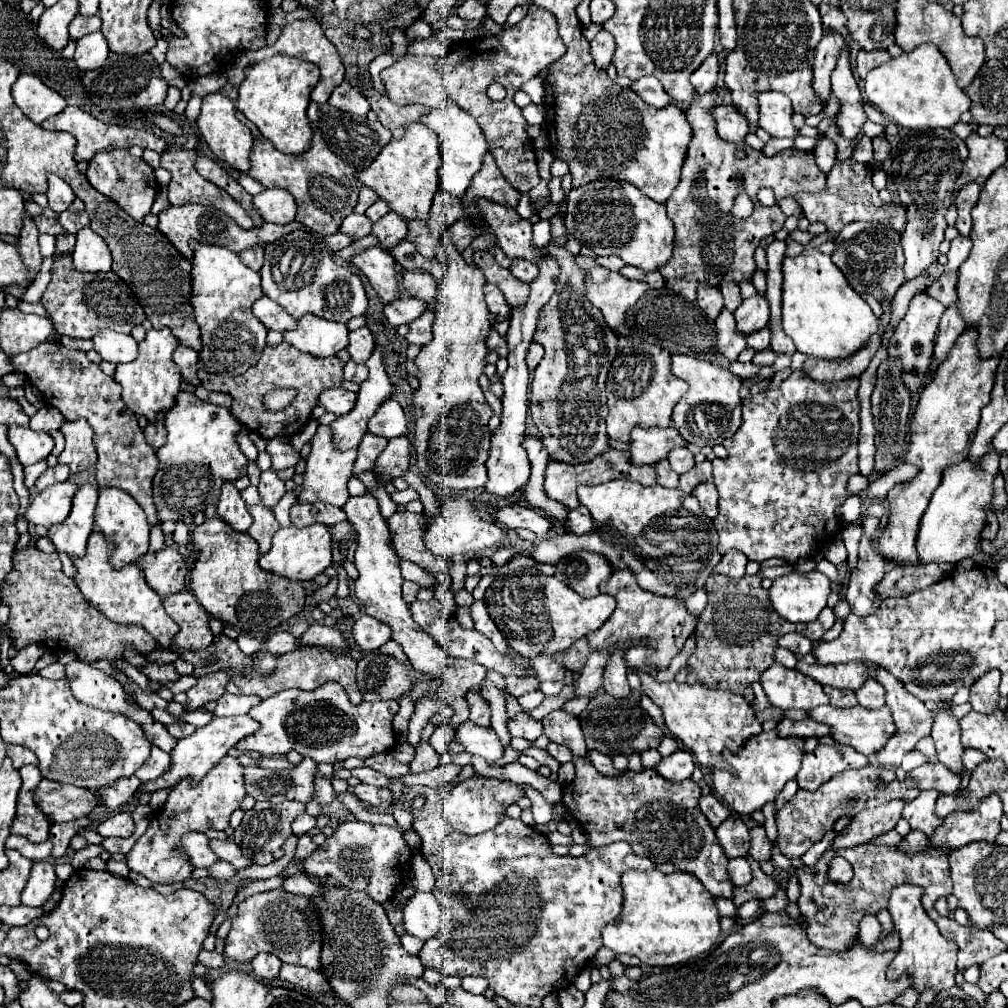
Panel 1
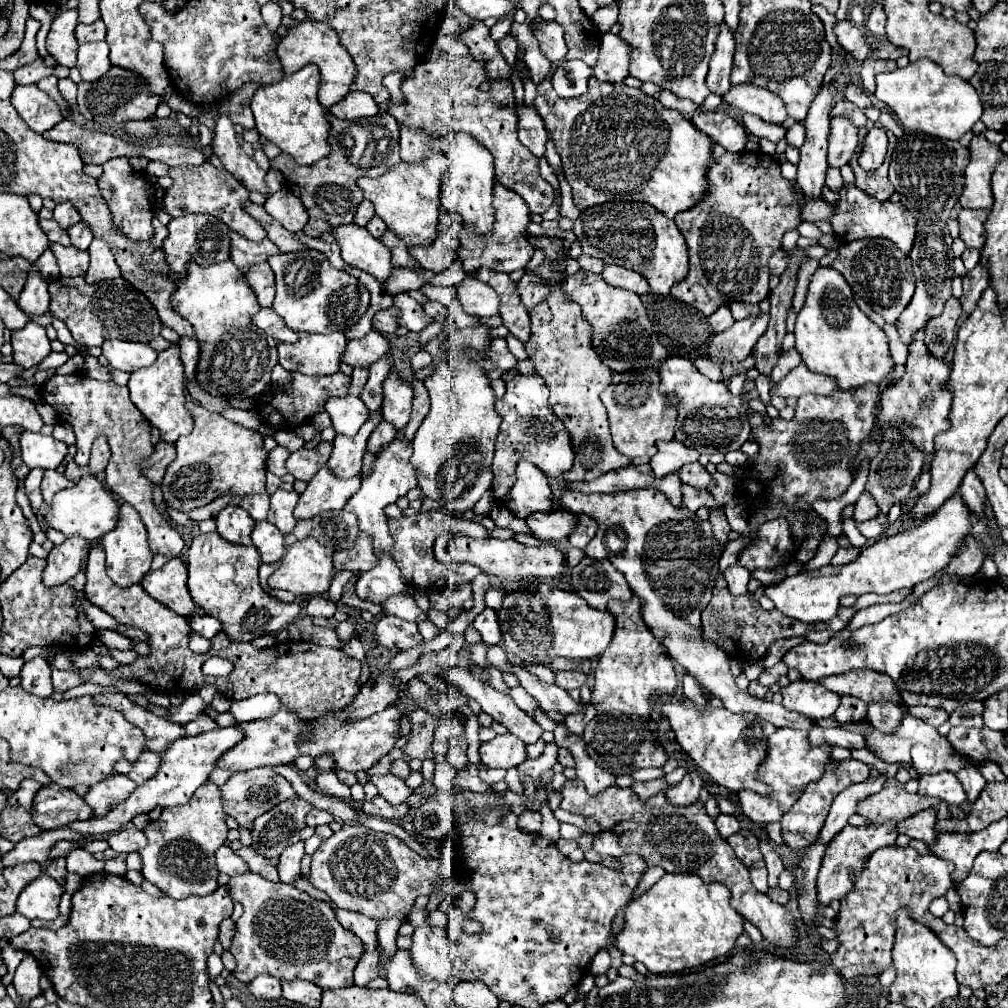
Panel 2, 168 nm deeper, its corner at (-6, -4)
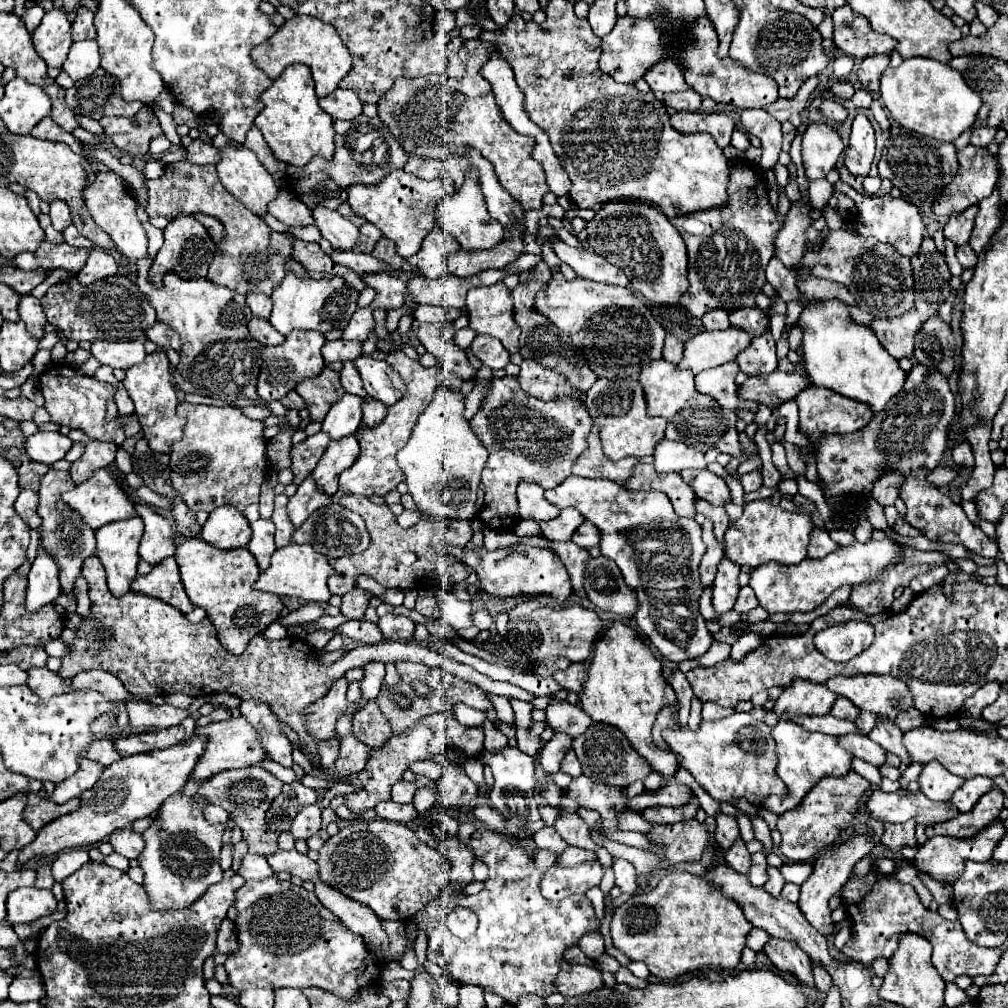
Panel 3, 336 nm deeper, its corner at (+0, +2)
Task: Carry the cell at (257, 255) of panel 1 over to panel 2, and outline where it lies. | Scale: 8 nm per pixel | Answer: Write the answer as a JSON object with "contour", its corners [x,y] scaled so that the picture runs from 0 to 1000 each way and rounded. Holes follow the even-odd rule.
{"contour":[[[265,260],[251,262],[249,270],[245,272],[245,280],[251,286],[255,300],[259,306],[267,306],[273,296],[273,276]]]}

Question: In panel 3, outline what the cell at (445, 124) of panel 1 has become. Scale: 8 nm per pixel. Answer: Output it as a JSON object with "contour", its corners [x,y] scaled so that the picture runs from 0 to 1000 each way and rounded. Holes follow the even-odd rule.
{"contour":[[[469,165],[461,169],[461,181],[457,183],[457,187],[453,187],[449,192],[439,196],[439,200],[432,210],[432,220],[441,230],[451,234],[459,248],[491,246],[501,236],[499,224],[493,218],[489,218],[487,212],[481,208],[481,194],[477,192],[477,181],[473,179],[473,167]]]}

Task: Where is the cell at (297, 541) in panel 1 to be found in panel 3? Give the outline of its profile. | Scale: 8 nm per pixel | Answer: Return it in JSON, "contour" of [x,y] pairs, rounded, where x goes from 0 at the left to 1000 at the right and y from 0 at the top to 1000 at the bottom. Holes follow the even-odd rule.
{"contour":[[[287,538],[285,542],[273,546],[273,550],[269,552],[269,562],[259,567],[257,575],[253,577],[253,583],[259,587],[293,591],[303,597],[324,597],[328,593],[328,587],[324,583],[324,573],[330,567],[332,565],[326,562],[324,554],[320,550],[314,550],[311,542]]]}

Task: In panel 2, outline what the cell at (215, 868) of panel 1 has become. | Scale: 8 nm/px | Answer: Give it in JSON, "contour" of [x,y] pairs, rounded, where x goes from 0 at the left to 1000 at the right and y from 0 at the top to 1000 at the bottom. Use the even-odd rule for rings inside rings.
{"contour":[[[251,865],[231,869],[229,891],[241,897],[241,909],[233,915],[229,946],[235,954],[233,972],[247,976],[253,968],[267,966],[277,972],[305,972],[320,982],[350,978],[350,962],[362,944],[362,937],[342,923],[328,897],[313,893],[293,879],[269,875]]]}

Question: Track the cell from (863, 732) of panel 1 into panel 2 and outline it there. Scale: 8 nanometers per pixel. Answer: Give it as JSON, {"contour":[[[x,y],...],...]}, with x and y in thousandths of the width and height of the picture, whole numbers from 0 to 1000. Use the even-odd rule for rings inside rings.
{"contour":[[[898,708],[896,712],[896,718],[894,722],[890,722],[890,726],[886,726],[886,730],[876,730],[874,726],[866,726],[858,730],[860,734],[860,740],[862,744],[878,754],[878,756],[884,756],[884,758],[894,758],[894,756],[900,756],[904,758],[912,770],[918,770],[918,768],[928,768],[928,766],[934,766],[934,764],[941,764],[941,766],[951,766],[959,760],[959,750],[957,748],[951,748],[945,744],[945,740],[941,738],[941,734],[938,730],[934,730],[930,726],[930,722],[926,720],[920,720],[916,714],[904,710],[904,708]]]}

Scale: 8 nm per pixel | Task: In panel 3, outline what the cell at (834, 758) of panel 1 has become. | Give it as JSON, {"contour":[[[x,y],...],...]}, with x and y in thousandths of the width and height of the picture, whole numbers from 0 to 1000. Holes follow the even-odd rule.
{"contour":[[[846,764],[838,772],[832,772],[832,774],[816,772],[814,776],[811,776],[811,780],[807,780],[807,784],[802,786],[795,800],[791,800],[791,804],[783,804],[773,810],[773,815],[771,815],[771,823],[775,825],[773,845],[781,853],[789,853],[789,855],[799,855],[813,849],[818,839],[826,837],[832,831],[832,823],[838,821],[848,810],[846,806],[850,804],[852,790],[862,784],[864,784],[864,778],[858,772],[850,770],[850,766]]]}

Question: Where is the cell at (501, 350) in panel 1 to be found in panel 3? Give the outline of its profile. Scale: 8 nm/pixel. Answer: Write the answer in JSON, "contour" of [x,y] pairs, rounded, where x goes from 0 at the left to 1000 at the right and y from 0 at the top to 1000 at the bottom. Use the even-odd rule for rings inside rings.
{"contour":[[[483,331],[471,333],[467,349],[477,357],[479,363],[485,363],[489,367],[501,365],[505,361],[505,349],[497,343],[497,339],[493,339],[493,335],[485,335]]]}

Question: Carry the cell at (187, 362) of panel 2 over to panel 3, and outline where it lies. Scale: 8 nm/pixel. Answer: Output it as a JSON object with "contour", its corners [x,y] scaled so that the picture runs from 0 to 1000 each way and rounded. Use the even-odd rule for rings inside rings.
{"contour":[[[156,319],[152,325],[146,327],[146,335],[152,337],[158,345],[172,345],[178,349],[180,345],[180,339],[178,339],[178,331],[170,325],[170,323],[164,323],[162,319]]]}

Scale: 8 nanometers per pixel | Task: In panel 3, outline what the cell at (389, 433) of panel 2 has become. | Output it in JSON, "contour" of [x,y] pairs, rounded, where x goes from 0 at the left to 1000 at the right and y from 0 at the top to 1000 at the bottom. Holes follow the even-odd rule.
{"contour":[[[366,393],[360,397],[360,421],[364,425],[376,423],[380,419],[382,411],[384,411],[384,405],[378,399],[374,399],[374,397],[366,395]]]}

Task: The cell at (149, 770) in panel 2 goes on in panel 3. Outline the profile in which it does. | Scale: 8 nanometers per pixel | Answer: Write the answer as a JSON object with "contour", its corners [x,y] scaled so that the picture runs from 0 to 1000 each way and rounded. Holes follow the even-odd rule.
{"contour":[[[96,734],[82,748],[84,748],[84,752],[94,754],[94,756],[98,756],[102,760],[110,760],[112,756],[116,756],[116,754],[122,752],[120,748],[116,748],[116,744],[114,744],[114,740],[112,740],[110,734],[100,734],[100,736]]]}

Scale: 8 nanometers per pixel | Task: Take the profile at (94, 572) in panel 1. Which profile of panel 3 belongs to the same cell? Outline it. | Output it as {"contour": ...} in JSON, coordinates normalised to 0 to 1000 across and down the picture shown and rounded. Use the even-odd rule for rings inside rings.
{"contour":[[[88,552],[82,558],[80,569],[88,577],[88,593],[90,593],[90,609],[94,615],[98,615],[112,631],[110,639],[98,641],[98,633],[84,633],[78,631],[70,639],[70,647],[63,651],[63,661],[59,665],[59,671],[68,675],[76,667],[86,665],[104,665],[112,671],[116,671],[122,681],[132,688],[170,688],[170,687],[182,687],[186,690],[197,692],[197,690],[209,690],[215,687],[227,687],[239,694],[259,692],[267,696],[269,704],[275,708],[279,716],[283,716],[295,730],[297,740],[301,742],[301,748],[305,754],[313,760],[314,750],[314,738],[318,734],[311,732],[305,726],[303,720],[303,702],[309,696],[314,696],[320,692],[328,679],[338,673],[344,665],[360,663],[366,657],[418,657],[424,661],[434,661],[443,667],[447,667],[453,673],[459,673],[467,679],[473,679],[481,687],[497,688],[503,692],[517,692],[521,696],[527,696],[531,692],[527,687],[521,687],[505,677],[493,677],[487,675],[473,665],[469,665],[463,659],[457,659],[438,647],[432,647],[420,639],[414,637],[378,637],[378,639],[364,639],[354,641],[346,645],[338,655],[330,659],[318,659],[313,645],[309,643],[307,653],[307,639],[305,635],[297,631],[285,631],[281,635],[265,635],[259,629],[255,633],[249,633],[245,645],[241,649],[227,649],[215,635],[213,621],[207,615],[201,615],[197,619],[189,619],[182,609],[144,589],[128,587],[120,593],[114,593],[104,577],[104,565],[96,552]]]}

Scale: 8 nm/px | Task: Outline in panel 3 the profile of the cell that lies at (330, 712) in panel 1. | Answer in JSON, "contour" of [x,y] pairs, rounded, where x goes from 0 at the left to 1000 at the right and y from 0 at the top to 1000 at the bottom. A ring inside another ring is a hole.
{"contour":[[[227,712],[221,716],[211,716],[209,720],[203,722],[195,722],[193,728],[201,728],[207,732],[203,748],[197,752],[195,760],[191,762],[191,774],[203,774],[209,772],[221,764],[231,764],[231,762],[245,762],[251,758],[257,758],[261,754],[265,754],[263,742],[259,740],[259,734],[255,730],[255,726],[251,724],[251,720],[241,712]]]}

